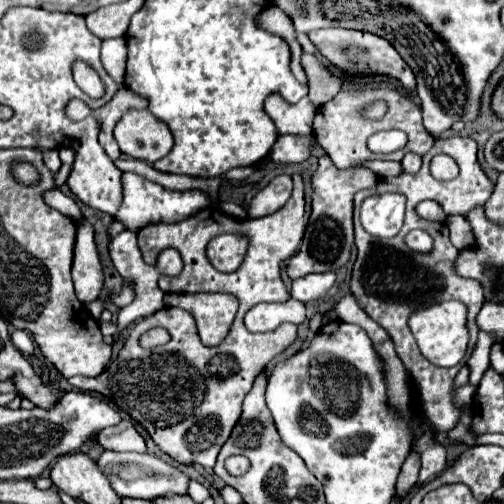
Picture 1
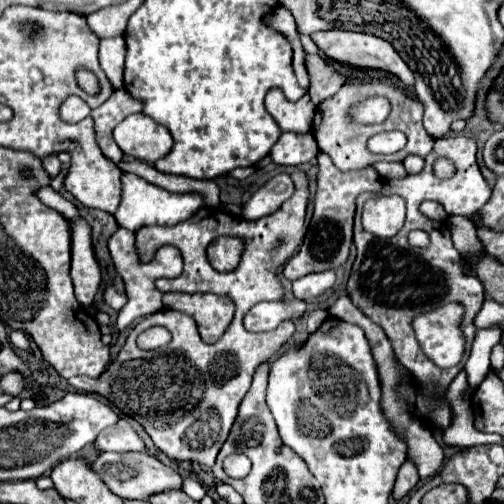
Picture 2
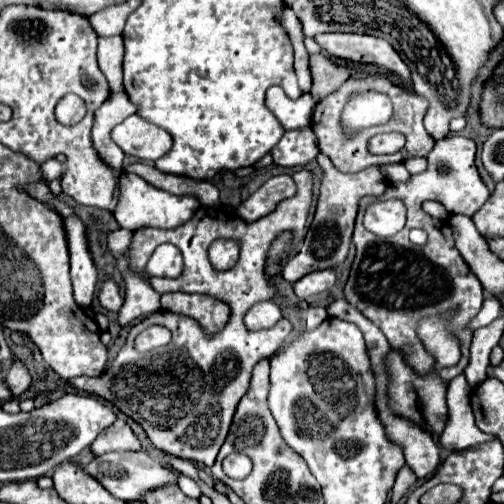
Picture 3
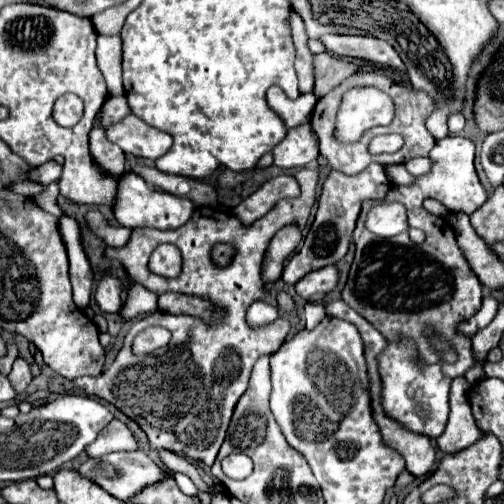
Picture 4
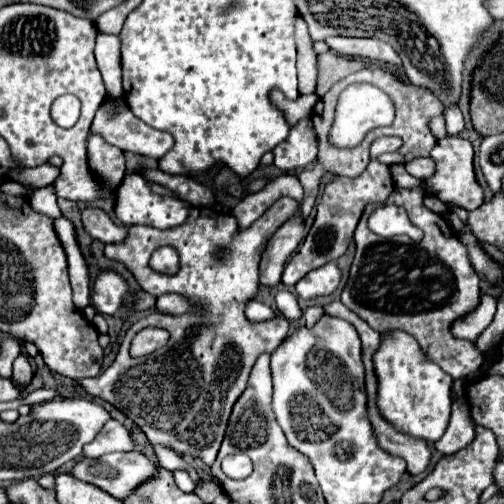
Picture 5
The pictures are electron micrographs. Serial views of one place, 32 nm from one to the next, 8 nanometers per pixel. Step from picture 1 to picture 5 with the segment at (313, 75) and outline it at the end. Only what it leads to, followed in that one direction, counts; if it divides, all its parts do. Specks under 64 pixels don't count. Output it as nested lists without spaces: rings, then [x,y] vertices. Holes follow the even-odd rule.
[[[326,52],[320,54],[320,80],[318,80],[318,88],[316,94],[324,96],[334,82],[338,82],[340,78],[366,68],[366,64],[362,60],[352,60],[352,58],[344,58],[338,56],[334,52]]]

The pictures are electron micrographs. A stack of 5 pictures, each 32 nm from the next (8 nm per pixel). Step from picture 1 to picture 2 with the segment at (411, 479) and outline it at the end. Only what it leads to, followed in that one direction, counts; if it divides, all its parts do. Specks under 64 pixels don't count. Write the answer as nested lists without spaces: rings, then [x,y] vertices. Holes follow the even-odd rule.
[[[404,462],[402,468],[400,468],[400,472],[398,472],[396,486],[394,486],[392,491],[393,499],[398,502],[400,498],[404,498],[404,496],[412,490],[412,486],[414,486],[418,480],[420,480],[420,478],[418,478],[416,468],[414,468],[410,462]]]

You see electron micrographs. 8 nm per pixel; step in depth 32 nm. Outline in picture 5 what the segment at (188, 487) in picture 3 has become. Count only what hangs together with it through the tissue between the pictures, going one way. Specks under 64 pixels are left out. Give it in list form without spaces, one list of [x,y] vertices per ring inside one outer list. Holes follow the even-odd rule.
[[[174,470],[174,480],[184,492],[194,492],[194,482],[186,470]]]

